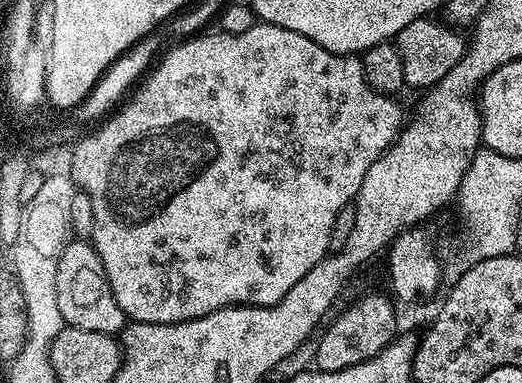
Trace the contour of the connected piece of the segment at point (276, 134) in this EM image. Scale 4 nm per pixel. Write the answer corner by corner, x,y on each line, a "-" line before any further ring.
255,23
251,31
216,32
206,37
190,36
165,58
162,56
144,78
145,86
133,98
129,97
108,120
98,124
98,129
90,137
83,138
74,147
67,168
74,186
91,199
94,216
91,244
102,260
115,302
133,323
174,325
213,313
216,309
225,309
228,305
274,305
282,301
287,291
291,291
291,287
295,287
295,283
299,283
299,279
303,279
303,275
307,275
307,271
330,252
329,244
339,225
337,216
344,209
346,212
347,206
356,198
359,187
363,187
363,175
371,171
375,159
392,147
407,117
396,96
380,93
369,85
360,56
332,53
307,39
307,35
287,31
278,25

